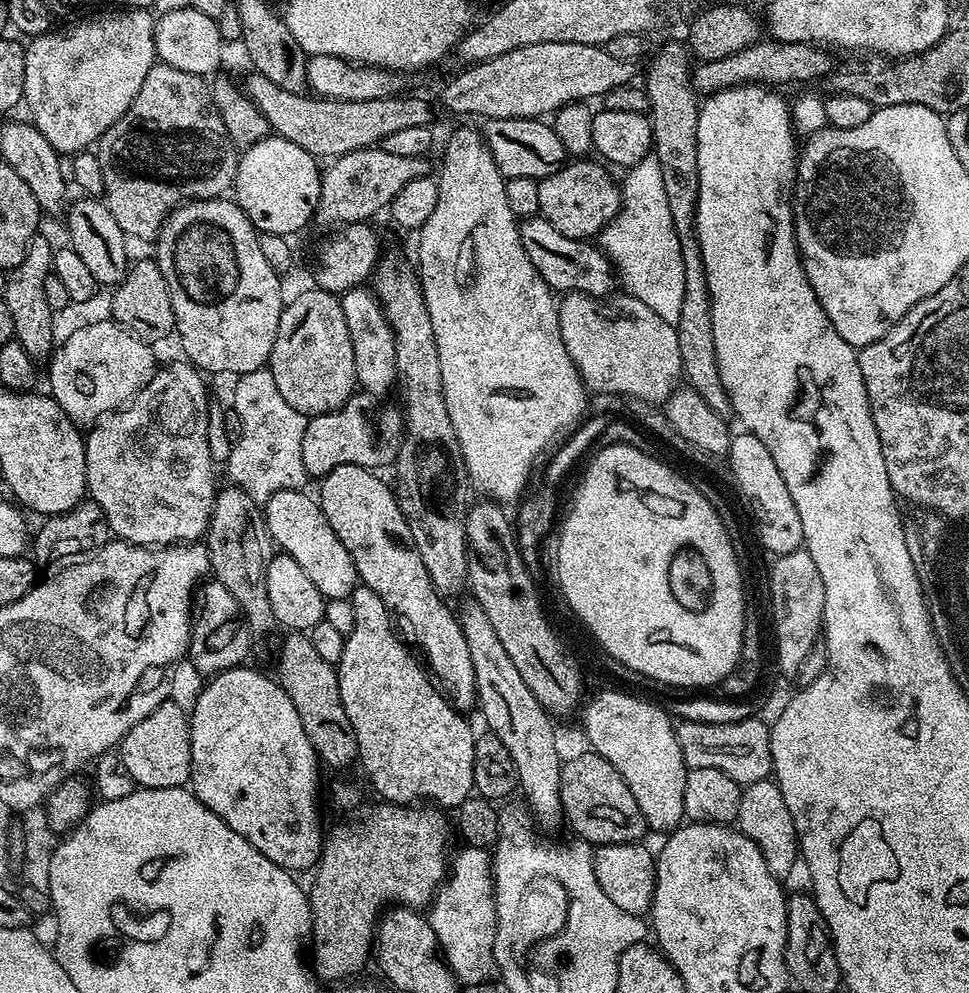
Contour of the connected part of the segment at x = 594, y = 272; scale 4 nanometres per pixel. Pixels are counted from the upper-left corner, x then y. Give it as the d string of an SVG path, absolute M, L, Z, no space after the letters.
M539 214L521 219L519 225L522 250L526 250L530 262L534 262L534 270L542 274L549 288L560 294L581 292L587 296L604 298L613 291L612 287L617 287L618 277L603 248L586 240L566 238L566 234L554 230L554 226L550 226L550 222L546 222L546 218Z

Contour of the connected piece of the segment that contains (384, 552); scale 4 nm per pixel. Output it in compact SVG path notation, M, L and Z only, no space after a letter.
M338 466L330 470L319 481L320 496L318 503L322 514L326 514L326 522L338 534L342 546L350 550L350 558L354 558L354 566L359 583L363 587L374 590L378 598L392 615L392 622L399 632L401 640L412 649L413 653L426 665L435 685L444 693L444 697L459 712L468 714L477 707L476 679L474 678L474 662L470 662L470 650L466 646L464 627L460 625L457 613L448 609L449 601L440 595L434 586L430 574L426 574L426 566L422 566L422 558L412 544L412 535L408 529L406 518L402 514L400 504L396 500L395 491L384 480L379 480L377 473L371 468L362 466Z

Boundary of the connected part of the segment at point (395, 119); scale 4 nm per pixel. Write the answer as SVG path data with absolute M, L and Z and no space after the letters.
M255 70L249 71L244 84L242 80L242 88L254 106L266 114L268 127L275 135L294 142L294 146L302 146L302 150L317 158L335 158L370 148L379 145L390 134L398 134L398 130L423 128L433 123L432 108L420 96L393 94L370 102L326 100L312 94L298 95L282 90Z

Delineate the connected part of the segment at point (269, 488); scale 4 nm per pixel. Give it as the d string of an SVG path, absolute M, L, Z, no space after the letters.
M267 367L248 371L235 382L232 406L242 420L242 437L233 445L226 461L228 476L232 479L229 481L262 506L282 490L300 490L305 487L304 483L309 483L302 461L302 439L308 418L286 402Z

